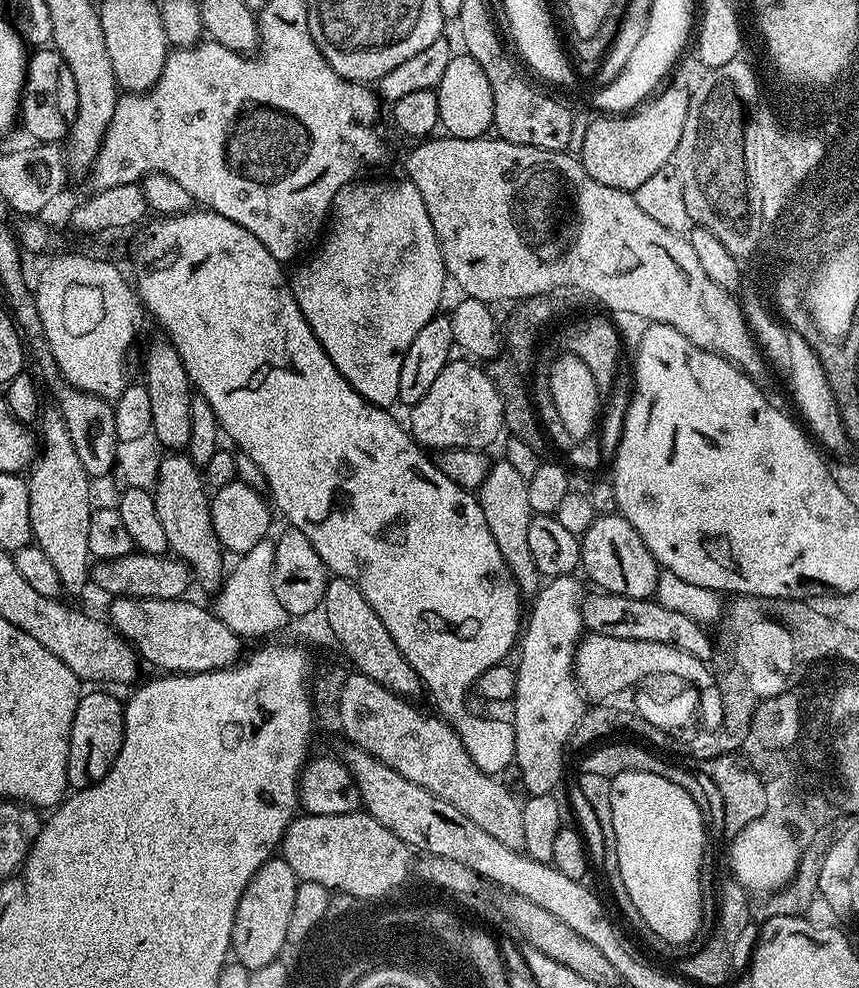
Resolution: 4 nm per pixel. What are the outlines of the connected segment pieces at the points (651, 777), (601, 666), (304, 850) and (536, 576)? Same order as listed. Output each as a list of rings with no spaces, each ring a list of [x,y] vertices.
[[[617,772],[611,777],[610,806],[612,807],[612,840],[614,841],[614,851],[616,853],[616,867],[622,874],[622,882],[626,886],[626,894],[630,894],[630,902],[634,902],[634,910],[636,911],[639,923],[650,926],[650,930],[672,945],[678,945],[690,942],[700,930],[702,922],[702,904],[703,895],[700,893],[700,867],[702,866],[703,850],[706,847],[704,841],[704,827],[706,821],[700,812],[700,808],[694,802],[694,798],[690,794],[686,794],[686,790],[682,790],[682,786],[674,786],[674,782],[670,782],[666,778],[658,778],[658,774],[650,774],[649,772]]]
[[[595,634],[585,635],[581,639],[574,667],[581,692],[592,702],[604,702],[609,699],[607,696],[616,696],[619,692],[627,693],[628,687],[637,676],[648,675],[649,672],[680,673],[701,687],[714,679],[709,665],[694,658],[694,654],[686,654],[686,650],[666,646],[662,642],[638,642],[630,638],[610,638]]]
[[[363,810],[337,816],[297,815],[286,830],[282,841],[282,859],[288,863],[290,870],[294,870],[296,877],[300,880],[318,882],[330,890],[346,894],[375,895],[393,886],[409,883],[412,856],[414,856],[413,849],[403,844],[382,822],[378,822]]]
[[[500,458],[500,461],[489,467],[486,478],[480,483],[478,499],[480,509],[486,518],[486,526],[490,534],[494,534],[494,542],[498,542],[498,548],[502,550],[502,556],[512,567],[512,572],[522,589],[523,595],[528,598],[535,597],[542,587],[542,577],[539,570],[535,568],[534,559],[530,554],[529,533],[531,520],[534,517],[530,498],[526,495],[528,481],[514,470],[507,458]]]

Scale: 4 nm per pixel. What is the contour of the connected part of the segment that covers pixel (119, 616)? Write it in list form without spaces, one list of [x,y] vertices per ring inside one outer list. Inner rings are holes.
[[[117,596],[111,601],[108,608],[107,619],[111,627],[115,628],[133,648],[136,649],[141,661],[149,660],[157,664],[157,669],[168,674],[183,674],[185,672],[213,672],[216,668],[227,668],[239,661],[241,637],[237,636],[226,622],[216,617],[215,611],[203,608],[195,604],[189,598],[179,600],[142,600],[134,596]]]

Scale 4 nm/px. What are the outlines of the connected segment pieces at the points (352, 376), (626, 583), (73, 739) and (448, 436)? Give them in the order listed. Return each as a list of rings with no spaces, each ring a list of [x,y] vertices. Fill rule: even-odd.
[[[357,178],[352,183],[342,186],[342,190],[338,190],[338,194],[332,200],[330,219],[326,224],[326,228],[332,231],[328,241],[325,242],[324,248],[317,250],[316,257],[309,264],[304,264],[296,273],[291,273],[290,283],[294,298],[306,322],[310,322],[318,342],[324,347],[330,362],[334,362],[342,378],[346,378],[346,382],[350,382],[350,386],[354,386],[354,390],[358,390],[358,394],[365,396],[372,404],[392,406],[392,403],[395,405],[400,399],[398,381],[402,374],[402,362],[406,358],[406,350],[410,350],[410,342],[418,336],[418,330],[422,330],[422,326],[426,326],[426,322],[433,320],[441,311],[440,299],[444,296],[444,280],[446,284],[444,256],[440,253],[440,243],[436,241],[430,214],[426,212],[426,202],[422,200],[422,194],[413,189],[411,180],[401,178],[401,180],[388,180],[383,184],[380,180],[364,179]]]
[[[619,514],[597,515],[596,521],[585,530],[580,540],[580,564],[597,584],[597,589],[643,600],[655,593],[662,571],[646,542],[642,542],[642,534],[638,534],[626,517]]]
[[[85,691],[78,702],[74,722],[70,730],[70,754],[68,755],[68,783],[79,790],[96,784],[114,766],[124,741],[124,704],[108,692]]]
[[[453,358],[448,365],[438,374],[434,386],[426,390],[426,398],[422,402],[411,405],[412,424],[410,431],[425,449],[443,450],[445,448],[479,448],[487,449],[487,444],[492,444],[499,438],[504,428],[504,403],[494,386],[492,377],[479,363],[468,358]]]

